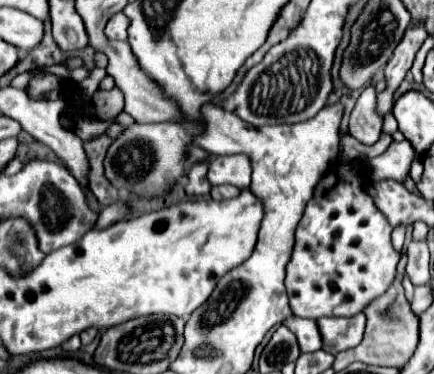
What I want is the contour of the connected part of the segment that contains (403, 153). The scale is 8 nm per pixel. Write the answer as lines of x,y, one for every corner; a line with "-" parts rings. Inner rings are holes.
402,140
402,142
392,142
388,150
368,162
368,176
370,180
386,180
394,178
398,182
404,180
404,176
410,172
410,162
414,156
414,148

